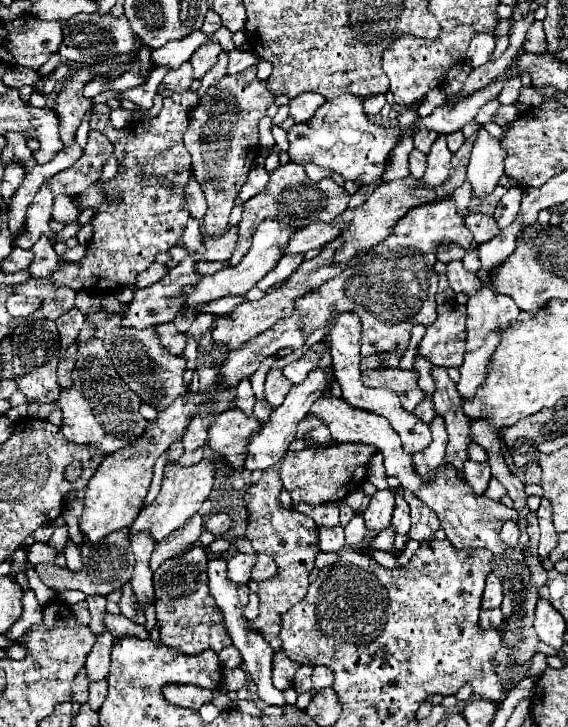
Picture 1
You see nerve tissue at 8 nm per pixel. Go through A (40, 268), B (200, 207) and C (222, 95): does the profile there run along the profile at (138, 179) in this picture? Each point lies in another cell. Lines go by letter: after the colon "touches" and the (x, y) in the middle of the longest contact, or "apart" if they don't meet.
A: touches (56, 270)
B: touches (186, 196)
C: touches (185, 146)

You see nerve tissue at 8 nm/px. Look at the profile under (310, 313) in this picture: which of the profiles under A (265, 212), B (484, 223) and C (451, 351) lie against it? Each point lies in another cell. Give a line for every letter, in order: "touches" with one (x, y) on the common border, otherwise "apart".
A: apart
B: touches (470, 231)
C: touches (435, 316)

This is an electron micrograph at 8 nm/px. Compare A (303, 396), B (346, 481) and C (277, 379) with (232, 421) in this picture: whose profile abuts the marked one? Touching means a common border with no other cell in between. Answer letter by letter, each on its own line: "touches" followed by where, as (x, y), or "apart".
A: touches (246, 443)
B: apart
C: apart

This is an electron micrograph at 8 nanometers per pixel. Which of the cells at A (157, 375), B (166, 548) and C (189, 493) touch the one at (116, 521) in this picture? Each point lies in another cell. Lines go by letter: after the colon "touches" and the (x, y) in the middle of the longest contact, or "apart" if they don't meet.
A: touches (173, 400)
B: apart
C: touches (135, 517)

